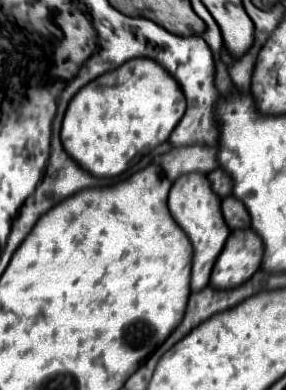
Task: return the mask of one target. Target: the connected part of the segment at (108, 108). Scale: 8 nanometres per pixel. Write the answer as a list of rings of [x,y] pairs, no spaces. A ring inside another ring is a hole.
[[[133,58],[83,86],[67,106],[61,142],[65,152],[89,174],[113,178],[123,174],[135,156],[163,144],[185,112],[179,84],[153,60]]]

